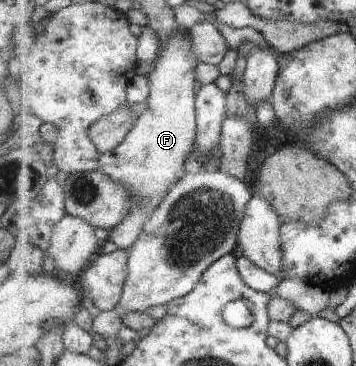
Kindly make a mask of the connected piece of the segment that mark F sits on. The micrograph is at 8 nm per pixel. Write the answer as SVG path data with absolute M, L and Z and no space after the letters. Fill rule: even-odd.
M176 30L174 36L165 45L164 57L163 49L161 49L162 55L159 57L160 60L156 68L146 74L150 88L147 109L138 117L134 128L129 132L125 141L113 151L104 153L100 157L99 171L105 172L105 175L120 183L129 192L130 208L128 214L121 223L108 231L109 236L107 237L120 248L126 250L134 246L149 218L156 213L156 209L164 202L172 187L186 174L188 170L186 162L194 153L198 130L196 110L198 91L195 91L195 79L197 79L195 67L200 62L192 50L192 38L189 31L186 31L185 35L187 36L180 35Z

